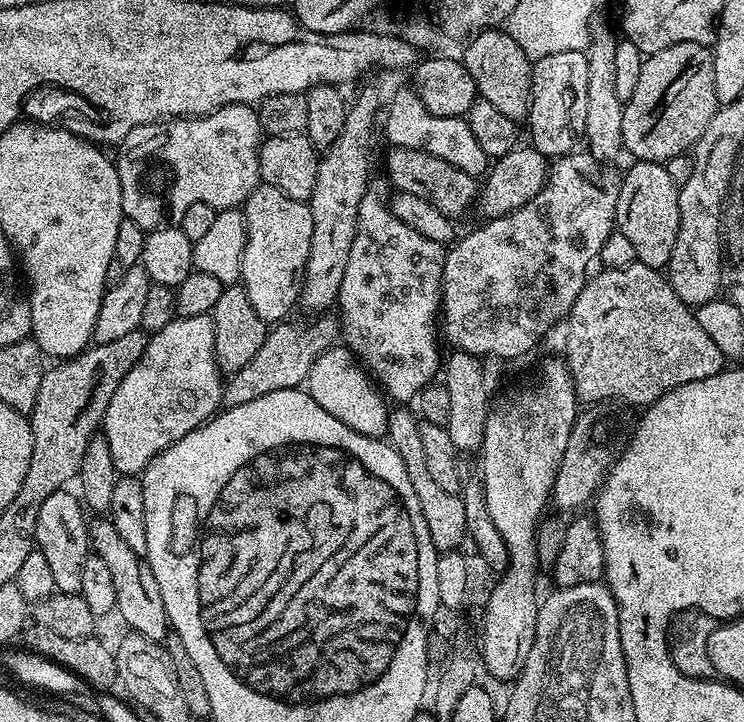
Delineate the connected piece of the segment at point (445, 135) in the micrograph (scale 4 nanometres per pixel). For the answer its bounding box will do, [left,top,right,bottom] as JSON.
[384,86,490,178]

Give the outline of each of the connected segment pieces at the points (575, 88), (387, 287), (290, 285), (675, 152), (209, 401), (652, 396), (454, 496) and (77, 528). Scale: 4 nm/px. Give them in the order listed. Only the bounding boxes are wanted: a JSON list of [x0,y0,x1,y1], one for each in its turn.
[[526,51,588,158],[338,178,445,402],[240,186,314,322],[620,42,717,164],[102,315,225,476],[566,262,726,406],[386,406,470,553],[35,490,90,597]]

